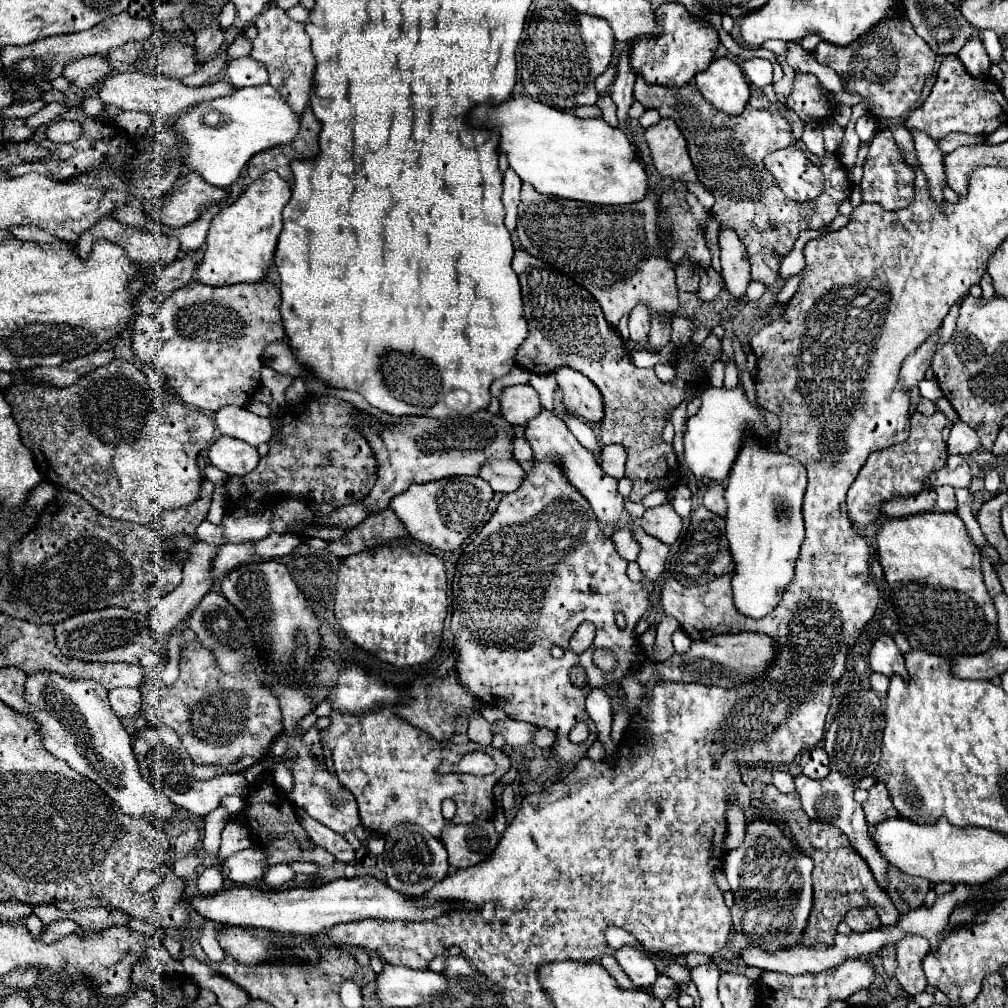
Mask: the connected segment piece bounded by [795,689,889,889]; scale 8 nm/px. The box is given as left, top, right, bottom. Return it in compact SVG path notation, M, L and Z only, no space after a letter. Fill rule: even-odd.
M863 689L861 693L849 693L845 695L835 719L831 721L827 733L825 733L825 749L829 753L829 759L831 759L831 773L821 779L821 781L797 781L795 777L795 787L801 795L801 801L803 801L803 811L811 817L811 819L819 819L819 821L827 821L827 823L833 823L837 825L847 837L849 837L849 843L855 847L855 851L865 859L865 863L869 865L869 869L873 871L877 883L881 889L885 889L885 883L887 883L887 867L889 867L889 861L879 853L871 833L869 833L869 827L867 827L867 821L865 821L865 813L861 809L861 805L853 799L853 783L869 773L875 771L877 763L879 763L879 757L881 757L881 739L883 739L883 729L885 729L885 717L883 717L883 703L879 701L879 697L875 695L873 689Z

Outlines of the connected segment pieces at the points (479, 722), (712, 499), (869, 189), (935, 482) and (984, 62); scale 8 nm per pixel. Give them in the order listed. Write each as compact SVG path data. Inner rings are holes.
M481 715L477 717L471 717L469 719L469 739L471 741L477 741L481 745L489 745L491 739L493 739L493 733L491 733L491 723L485 721Z
M713 483L705 495L703 495L703 505L707 509L711 509L717 515L725 515L727 511L727 503L725 503L725 487L721 483Z
M881 129L869 143L869 155L865 159L865 175L859 183L861 197L867 203L879 203L885 209L903 209L913 201L913 169L903 161L901 151L895 145L895 139L889 129Z
M951 455L941 469L931 471L927 481L931 483L931 487L941 487L941 485L969 487L971 485L971 469L961 455L955 455L955 457Z
M971 37L963 49L957 53L957 57L961 59L961 63L965 65L965 69L975 75L975 77L983 77L987 75L989 67L991 67L991 61L989 61L989 55L985 51L985 45L981 43L979 37Z

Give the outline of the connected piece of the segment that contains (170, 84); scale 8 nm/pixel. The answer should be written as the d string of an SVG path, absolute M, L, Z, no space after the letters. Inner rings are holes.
M147 73L107 75L97 89L97 97L105 105L115 105L123 111L147 111L155 117L177 117L185 113L191 105L209 101L213 97L223 97L229 93L233 93L233 85L229 85L227 81L215 81L211 85L201 87L187 87L181 81L167 81L165 77L149 77Z

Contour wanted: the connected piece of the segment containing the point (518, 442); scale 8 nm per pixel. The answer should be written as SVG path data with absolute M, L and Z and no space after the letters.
M517 427L517 437L515 437L515 441L513 441L513 455L515 455L519 461L529 461L529 459L533 459L531 447L529 447L527 439L523 437L523 433L521 433L521 427Z

